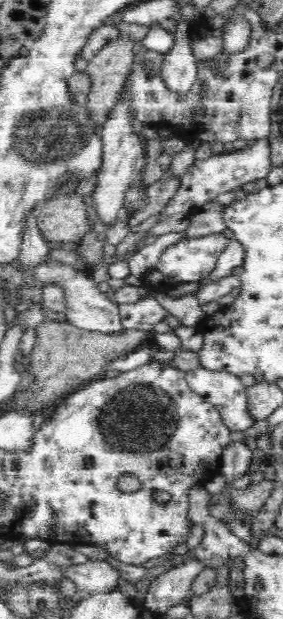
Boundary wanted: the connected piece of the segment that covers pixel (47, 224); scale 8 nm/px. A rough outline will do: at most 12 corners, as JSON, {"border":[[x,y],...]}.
{"border":[[78,195],[44,201],[46,242],[78,243],[91,227]]}

